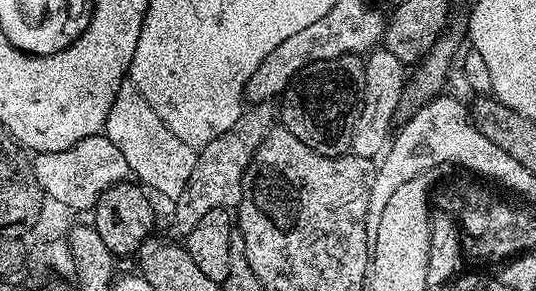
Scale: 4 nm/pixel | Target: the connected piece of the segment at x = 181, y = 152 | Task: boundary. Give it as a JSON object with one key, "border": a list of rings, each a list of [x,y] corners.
{"border":[[[123,83],[112,107],[108,111],[104,135],[124,155],[131,174],[147,190],[155,189],[170,199],[176,199],[184,191],[188,177],[196,164],[198,154],[188,143],[180,143],[172,135],[167,118],[141,97],[139,86]]]}

